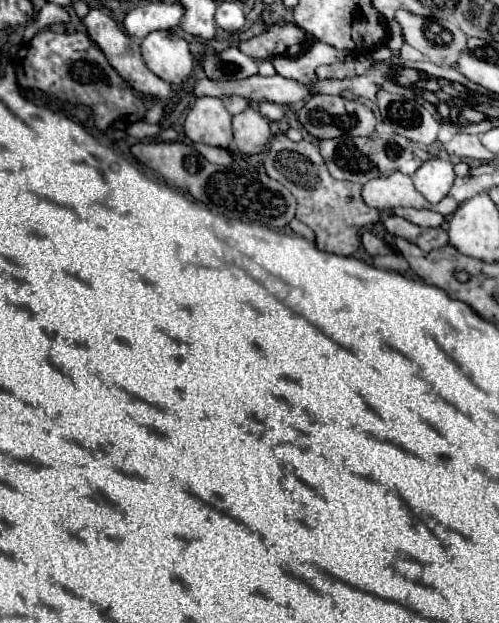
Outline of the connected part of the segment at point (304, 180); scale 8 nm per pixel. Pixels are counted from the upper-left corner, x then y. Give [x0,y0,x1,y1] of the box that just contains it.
[264,134,380,256]

